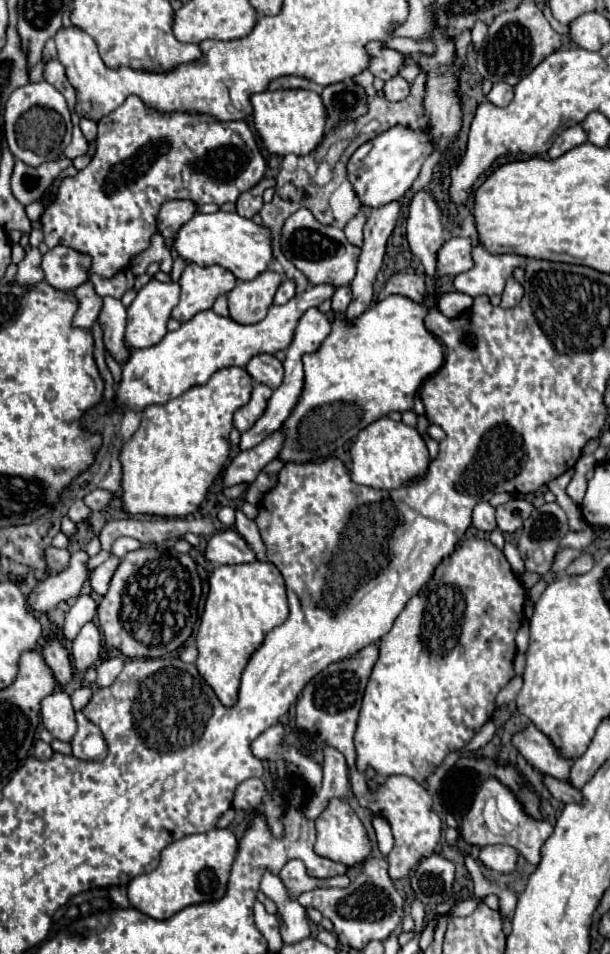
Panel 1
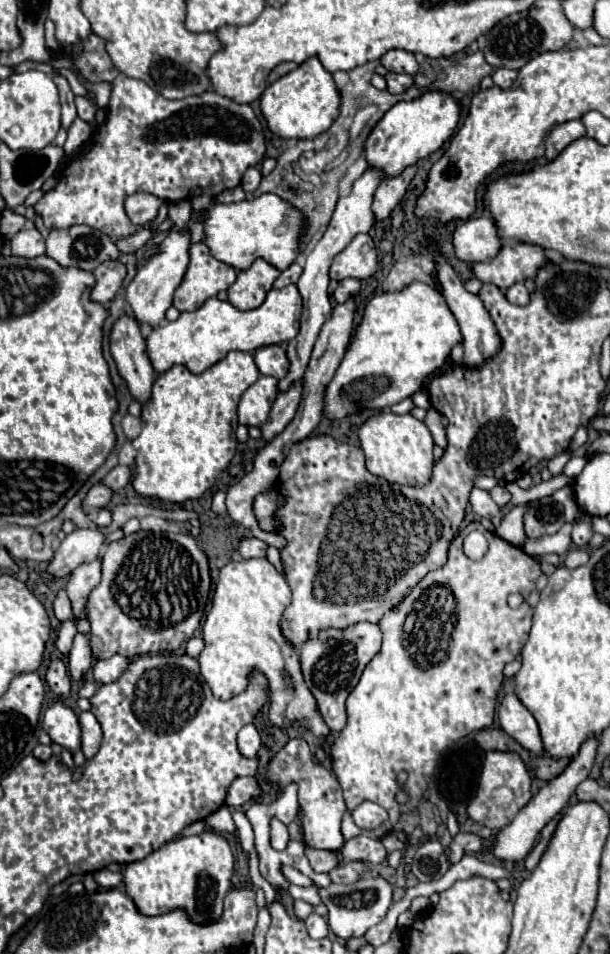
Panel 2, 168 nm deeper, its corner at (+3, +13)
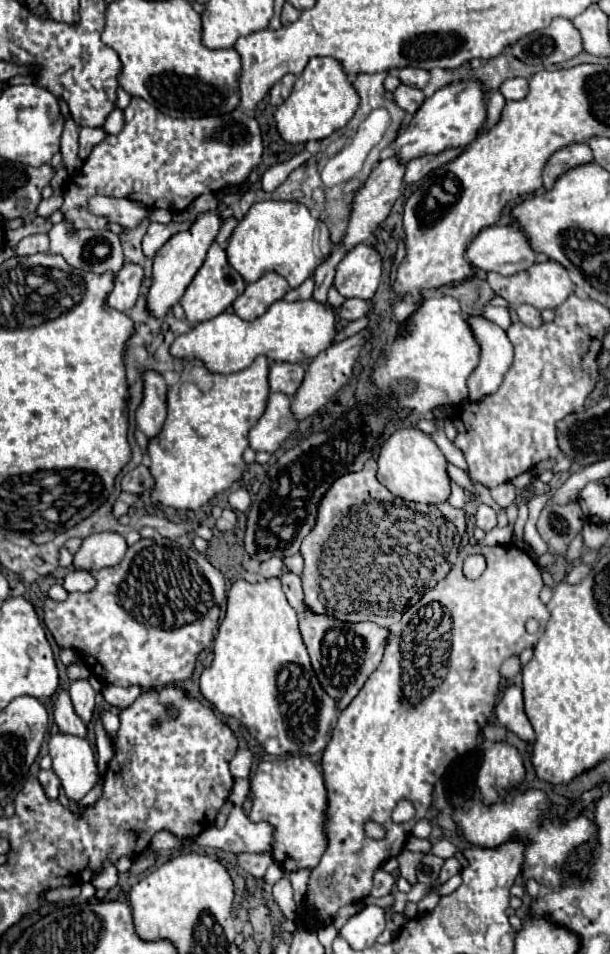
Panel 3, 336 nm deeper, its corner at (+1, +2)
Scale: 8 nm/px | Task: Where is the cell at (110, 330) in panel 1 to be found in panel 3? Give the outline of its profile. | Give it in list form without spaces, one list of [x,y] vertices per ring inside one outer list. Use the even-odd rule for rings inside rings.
[[[144,373],[144,397],[136,409],[136,425],[146,437],[160,433],[166,419],[166,381],[160,373]]]

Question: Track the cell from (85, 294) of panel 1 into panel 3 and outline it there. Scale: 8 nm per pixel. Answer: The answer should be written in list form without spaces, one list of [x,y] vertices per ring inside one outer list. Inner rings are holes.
[[[124,263],[124,267],[114,277],[114,289],[110,291],[106,305],[122,313],[130,311],[138,299],[142,277],[144,277],[144,271],[140,265]]]

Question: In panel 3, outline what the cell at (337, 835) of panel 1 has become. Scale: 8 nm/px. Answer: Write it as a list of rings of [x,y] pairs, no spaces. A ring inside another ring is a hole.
[[[288,755],[274,761],[262,761],[250,777],[252,821],[268,821],[276,827],[272,855],[284,871],[314,869],[326,851],[326,809],[328,793],[324,777],[308,755]]]

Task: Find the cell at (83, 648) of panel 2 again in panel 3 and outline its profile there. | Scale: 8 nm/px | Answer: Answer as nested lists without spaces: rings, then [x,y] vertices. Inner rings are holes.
[[[76,679],[70,683],[70,697],[74,703],[76,713],[84,723],[92,721],[92,711],[94,711],[94,689],[86,679]]]

